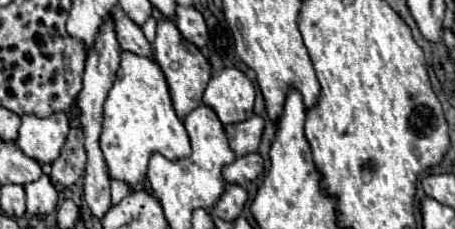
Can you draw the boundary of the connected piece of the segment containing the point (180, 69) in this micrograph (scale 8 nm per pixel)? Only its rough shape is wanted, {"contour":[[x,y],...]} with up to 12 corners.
{"contour":[[168,17],[156,21],[154,59],[176,115],[202,103],[210,63]]}

